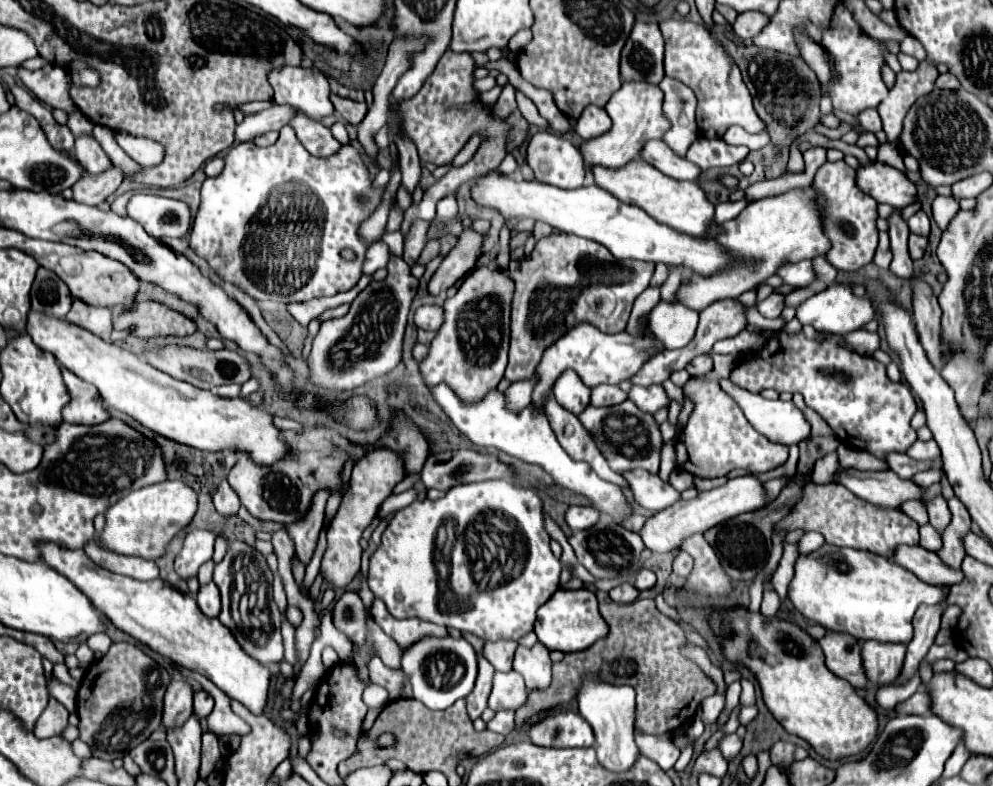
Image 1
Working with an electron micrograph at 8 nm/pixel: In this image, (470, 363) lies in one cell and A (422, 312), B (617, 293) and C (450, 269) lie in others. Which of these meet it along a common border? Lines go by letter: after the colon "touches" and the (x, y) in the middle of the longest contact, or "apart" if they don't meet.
A: touches (442, 320)
B: touches (510, 321)
C: touches (467, 273)

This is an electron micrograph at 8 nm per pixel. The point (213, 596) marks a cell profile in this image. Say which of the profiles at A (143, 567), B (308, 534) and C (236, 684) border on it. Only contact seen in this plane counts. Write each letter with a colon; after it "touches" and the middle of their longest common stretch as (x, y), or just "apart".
A: apart
B: apart
C: touches (201, 610)

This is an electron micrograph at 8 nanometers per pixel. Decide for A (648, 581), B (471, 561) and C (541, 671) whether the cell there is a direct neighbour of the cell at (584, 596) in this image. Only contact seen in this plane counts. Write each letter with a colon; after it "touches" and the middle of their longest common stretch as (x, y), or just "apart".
A: apart
B: touches (542, 606)
C: touches (544, 644)

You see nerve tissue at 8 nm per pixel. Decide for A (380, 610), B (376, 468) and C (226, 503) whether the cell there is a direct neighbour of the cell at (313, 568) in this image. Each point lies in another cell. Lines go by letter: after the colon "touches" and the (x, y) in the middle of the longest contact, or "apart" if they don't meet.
A: apart
B: touches (325, 550)
C: apart

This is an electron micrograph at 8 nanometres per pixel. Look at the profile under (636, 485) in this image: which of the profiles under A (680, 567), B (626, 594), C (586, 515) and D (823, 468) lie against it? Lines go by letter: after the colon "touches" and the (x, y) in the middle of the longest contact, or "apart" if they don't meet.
A: apart
B: apart
C: apart
D: apart

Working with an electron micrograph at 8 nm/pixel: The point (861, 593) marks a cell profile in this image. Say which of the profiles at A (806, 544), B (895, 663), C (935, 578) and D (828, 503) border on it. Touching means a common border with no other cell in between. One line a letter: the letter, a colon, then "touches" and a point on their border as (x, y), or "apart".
A: touches (811, 551)
B: touches (884, 642)
C: touches (915, 575)
D: touches (860, 549)

